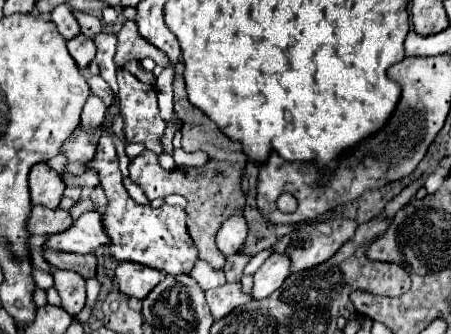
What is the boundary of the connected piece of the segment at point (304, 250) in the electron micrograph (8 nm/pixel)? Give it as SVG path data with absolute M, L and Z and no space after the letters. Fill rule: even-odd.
M329 219L329 221L321 221L321 223L311 223L301 231L291 231L289 235L285 235L281 241L277 241L273 245L275 253L287 253L291 257L291 271L303 271L309 267L315 267L327 259L331 259L343 243L347 243L353 233L357 229L357 221L353 219Z

